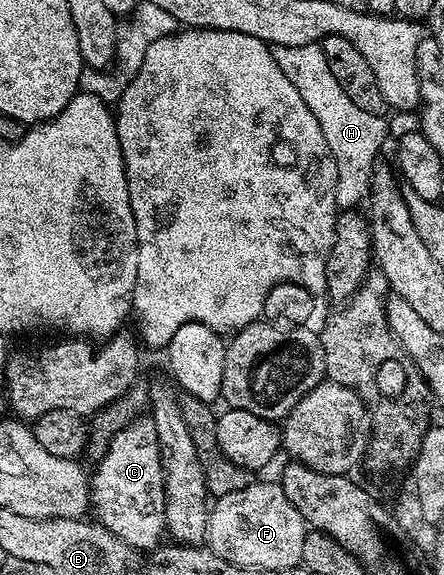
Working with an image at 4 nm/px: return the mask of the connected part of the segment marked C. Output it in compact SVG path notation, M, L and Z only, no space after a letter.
M150 417L131 420L107 445L107 452L98 460L99 467L89 479L89 503L94 518L136 552L150 553L160 546L167 529L165 517L166 477L163 475L162 453L157 431Z

